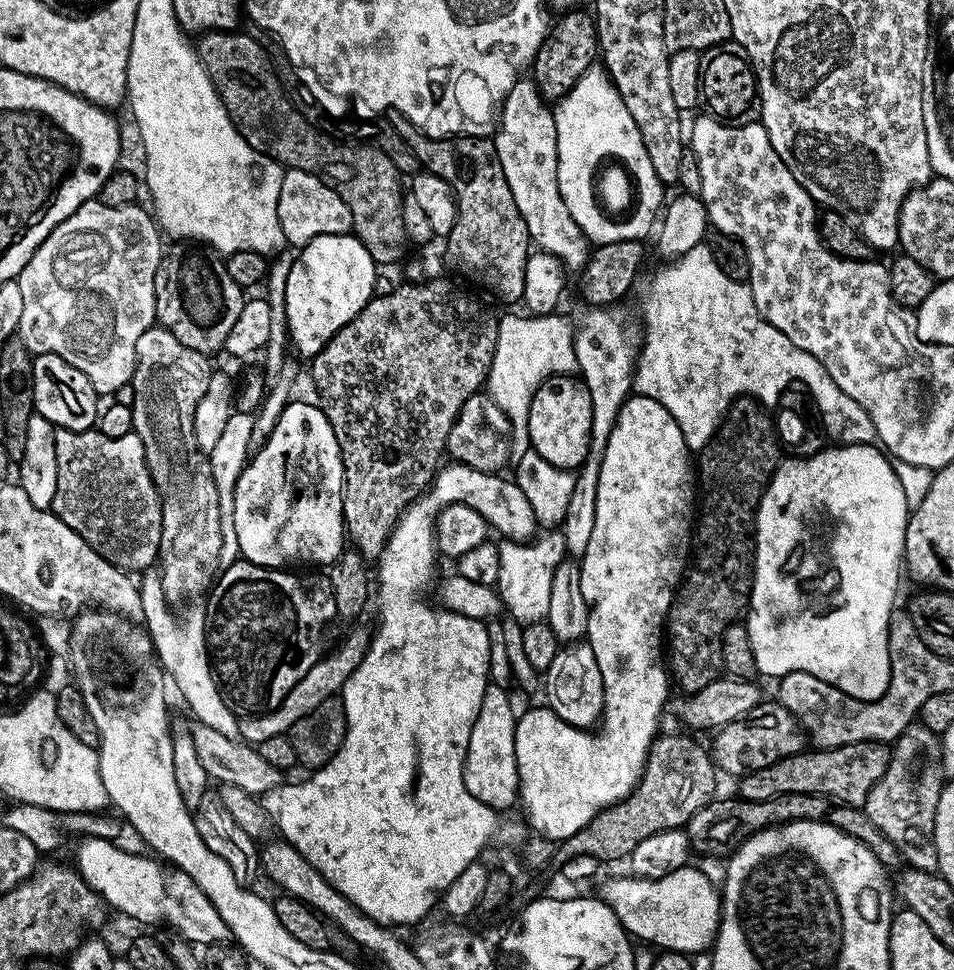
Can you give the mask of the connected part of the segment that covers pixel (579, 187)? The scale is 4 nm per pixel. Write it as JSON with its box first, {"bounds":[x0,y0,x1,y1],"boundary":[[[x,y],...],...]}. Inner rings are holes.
{"bounds":[554,66,666,245],"boundary":[[[602,66],[588,68],[584,77],[559,97],[557,104],[560,105],[555,105],[554,111],[558,138],[558,190],[562,194],[562,202],[566,202],[566,210],[570,210],[570,218],[578,222],[593,245],[644,240],[652,223],[653,228],[657,223],[658,213],[666,200],[666,188],[660,183],[658,174],[654,174],[654,165],[650,162],[650,154],[646,154],[642,134],[638,134],[638,126],[634,118],[630,118],[630,110],[626,110],[626,102],[622,102],[606,69]],[[604,152],[616,152],[616,156],[624,156],[624,160],[632,164],[636,180],[640,180],[640,212],[636,212],[628,224],[608,224],[608,220],[596,212],[596,204],[592,204],[588,176],[592,176],[592,164],[596,164],[596,156],[604,156]]]}

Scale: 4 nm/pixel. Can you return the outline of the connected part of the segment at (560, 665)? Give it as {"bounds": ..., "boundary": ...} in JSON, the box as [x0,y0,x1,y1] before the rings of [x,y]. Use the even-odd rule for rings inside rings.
{"bounds":[542,642,603,729],"boundary":[[[572,642],[561,647],[554,662],[542,673],[542,692],[548,695],[547,707],[575,728],[591,729],[603,717],[602,670],[598,670],[598,658],[594,658],[594,650],[587,642]]]}

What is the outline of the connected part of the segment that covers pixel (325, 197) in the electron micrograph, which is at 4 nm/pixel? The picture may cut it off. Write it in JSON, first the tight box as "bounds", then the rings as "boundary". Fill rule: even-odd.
{"bounds":[278,168,352,246],"boundary":[[[293,168],[287,169],[282,178],[282,190],[278,194],[278,222],[285,241],[295,246],[303,246],[326,234],[347,236],[352,232],[350,210],[340,195],[314,174]]]}

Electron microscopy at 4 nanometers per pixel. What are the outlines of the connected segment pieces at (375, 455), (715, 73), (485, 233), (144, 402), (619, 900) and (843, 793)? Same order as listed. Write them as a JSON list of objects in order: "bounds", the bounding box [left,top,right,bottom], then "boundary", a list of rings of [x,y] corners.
[{"bounds":[311,280,500,562],"boundary":[[[428,280],[423,282],[404,282],[396,286],[392,294],[386,297],[373,295],[356,317],[342,330],[338,330],[328,339],[328,345],[317,356],[311,357],[312,380],[316,383],[316,392],[320,395],[319,407],[324,409],[326,418],[334,430],[334,438],[338,438],[338,446],[342,454],[344,467],[344,526],[346,536],[354,543],[355,551],[363,554],[368,562],[379,561],[384,553],[384,545],[392,533],[404,511],[412,505],[412,501],[421,495],[420,491],[435,477],[441,467],[440,455],[445,455],[448,447],[448,435],[466,402],[466,398],[477,395],[485,387],[488,371],[492,368],[494,350],[498,342],[500,321],[497,313],[492,313],[484,304],[479,304],[472,296],[467,296],[460,288],[455,288],[448,280]]]},{"bounds":[700,40,760,126],"boundary":[[[725,40],[713,48],[704,49],[700,57],[700,102],[703,115],[713,116],[721,124],[739,126],[754,124],[760,118],[756,72],[752,60],[742,45]]]},{"bounds":[387,110,530,305],"boundary":[[[392,110],[387,123],[414,150],[421,165],[452,188],[456,198],[456,221],[446,238],[444,256],[452,268],[489,288],[500,300],[519,305],[526,290],[526,266],[530,241],[526,222],[506,186],[502,166],[496,161],[493,145],[484,138],[437,138],[420,131],[410,118]]]},{"bounds":[130,326,224,598],"boundary":[[[159,326],[147,328],[142,338],[138,338],[136,369],[130,381],[132,431],[138,434],[138,438],[142,438],[144,461],[148,463],[152,481],[156,483],[156,488],[160,492],[162,538],[158,553],[158,575],[162,590],[172,598],[188,596],[195,588],[203,586],[204,579],[208,575],[211,577],[217,571],[220,564],[220,551],[224,545],[218,490],[214,486],[208,456],[199,448],[190,446],[196,438],[196,423],[194,422],[196,407],[206,394],[214,371],[212,362],[209,357],[196,350],[190,350],[190,346],[184,346],[182,342],[178,342],[178,338],[170,334],[170,330]]]},{"bounds":[602,867,722,953],"boundary":[[[692,867],[679,868],[656,880],[631,874],[616,876],[605,882],[602,899],[614,910],[629,937],[657,944],[657,949],[669,952],[703,953],[720,928],[722,896],[706,873]]]},{"bounds":[739,740,890,806],"boundary":[[[856,740],[853,744],[843,744],[837,748],[823,750],[801,750],[793,756],[782,758],[762,770],[749,772],[739,781],[739,795],[746,800],[772,800],[775,796],[789,796],[791,792],[798,794],[814,794],[829,796],[832,800],[840,800],[843,804],[862,806],[870,794],[870,790],[886,774],[886,766],[890,762],[890,748],[887,743],[878,740]]]}]

